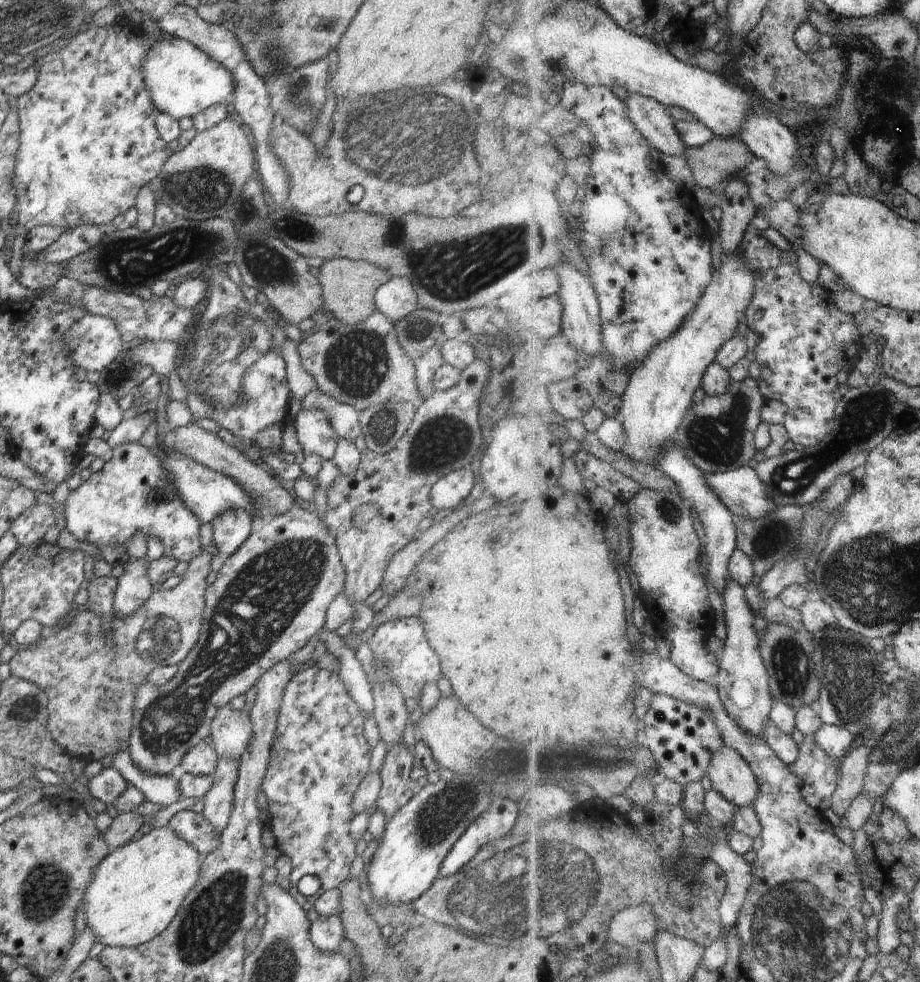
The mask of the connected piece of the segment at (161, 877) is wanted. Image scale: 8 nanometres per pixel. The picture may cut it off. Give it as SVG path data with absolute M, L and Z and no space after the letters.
M168 825L113 849L95 868L83 902L87 926L106 947L135 947L168 928L200 876L199 852Z

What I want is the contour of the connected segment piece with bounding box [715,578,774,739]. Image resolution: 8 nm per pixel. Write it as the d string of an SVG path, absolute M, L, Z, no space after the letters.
M732 578L729 587L722 593L725 599L726 623L729 637L724 654L720 657L721 671L715 683L721 690L722 700L730 714L748 732L765 738L770 714L774 708L771 691L771 676L761 651L762 637L755 626L757 616L747 597L745 586Z

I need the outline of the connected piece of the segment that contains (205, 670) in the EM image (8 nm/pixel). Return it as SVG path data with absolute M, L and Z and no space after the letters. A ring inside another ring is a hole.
M302 503L295 504L286 514L274 517L261 530L257 532L252 531L250 536L244 541L244 544L234 554L224 559L222 568L217 572L216 581L206 587L205 611L202 617L198 642L196 642L192 650L186 655L186 658L177 666L175 675L162 686L154 686L146 682L137 688L135 702L133 704L133 721L128 747L134 764L148 774L158 776L172 775L172 770L178 764L181 764L182 757L190 748L196 746L200 741L204 741L207 736L210 736L212 719L216 716L217 710L220 707L230 704L231 700L238 695L245 694L251 686L255 686L257 680L264 672L272 668L276 663L288 659L294 652L298 652L300 648L308 644L308 641L314 634L318 634L324 628L328 605L343 594L344 586L345 568L336 548L335 535L329 531L324 520L320 520L316 513L309 511L308 507ZM236 608L244 608L246 614L240 618L240 614L234 612Z

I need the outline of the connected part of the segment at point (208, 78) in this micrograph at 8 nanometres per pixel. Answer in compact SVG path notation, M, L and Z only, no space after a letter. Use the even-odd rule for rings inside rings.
M164 35L157 41L153 40L142 61L141 75L152 104L160 113L177 121L186 116L193 117L210 105L224 103L232 107L235 83L231 72L186 39Z

